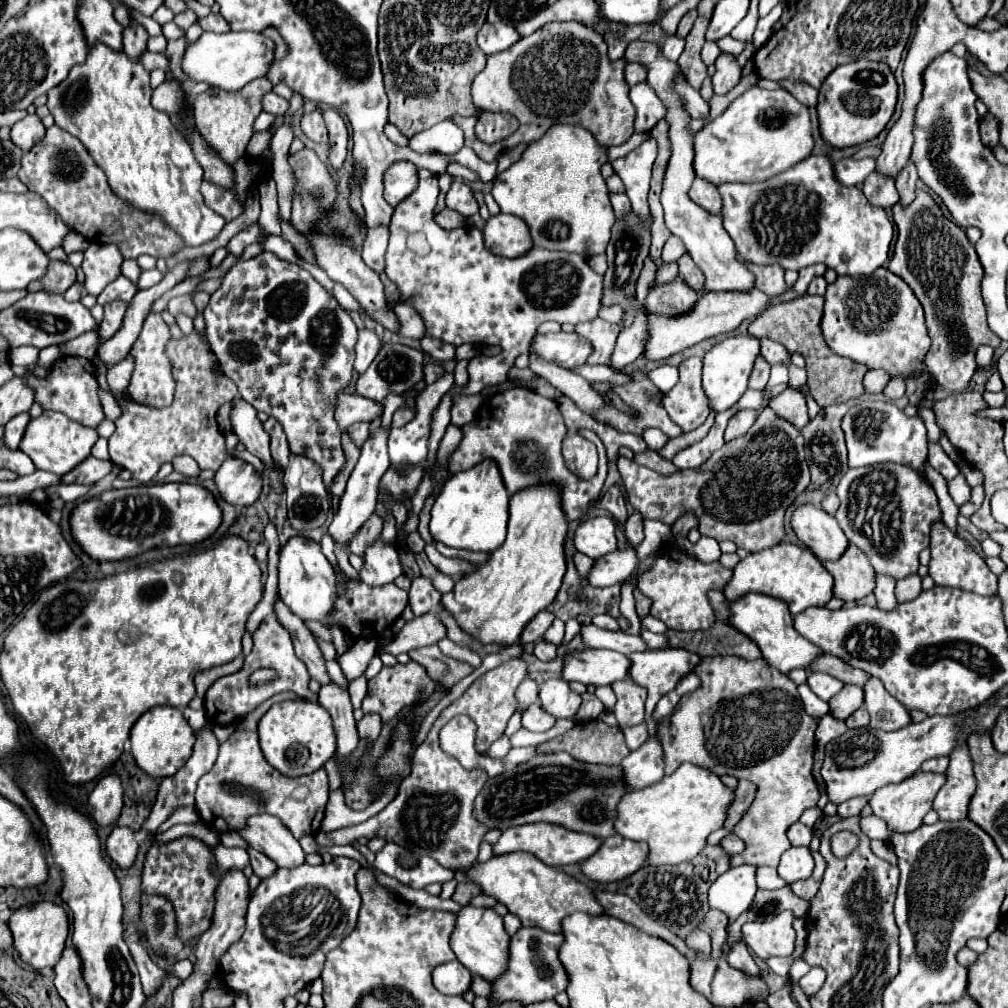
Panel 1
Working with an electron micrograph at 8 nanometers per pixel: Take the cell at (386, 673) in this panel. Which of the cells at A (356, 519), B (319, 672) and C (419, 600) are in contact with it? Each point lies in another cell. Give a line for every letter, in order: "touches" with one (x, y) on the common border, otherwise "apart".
A: apart
B: apart
C: apart

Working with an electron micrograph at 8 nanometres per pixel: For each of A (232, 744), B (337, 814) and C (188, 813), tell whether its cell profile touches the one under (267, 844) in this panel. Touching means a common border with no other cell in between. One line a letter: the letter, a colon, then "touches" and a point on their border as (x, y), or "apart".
A: touches (276, 818)
B: apart
C: apart

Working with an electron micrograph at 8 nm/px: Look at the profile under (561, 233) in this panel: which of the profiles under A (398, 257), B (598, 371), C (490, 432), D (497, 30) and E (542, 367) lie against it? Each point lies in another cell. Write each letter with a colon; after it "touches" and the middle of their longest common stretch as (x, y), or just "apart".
A: touches (561, 250)
B: apart
C: apart
D: apart
E: apart

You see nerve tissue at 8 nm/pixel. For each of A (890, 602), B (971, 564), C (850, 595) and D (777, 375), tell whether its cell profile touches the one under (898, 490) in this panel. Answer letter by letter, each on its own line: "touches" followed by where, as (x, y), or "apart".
A: touches (886, 575)
B: touches (929, 531)
C: touches (865, 556)
D: apart

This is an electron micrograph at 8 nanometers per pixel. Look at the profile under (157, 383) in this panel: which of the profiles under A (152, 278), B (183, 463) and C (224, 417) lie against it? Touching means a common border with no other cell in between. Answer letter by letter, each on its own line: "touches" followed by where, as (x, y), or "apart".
A: apart
B: apart
C: apart

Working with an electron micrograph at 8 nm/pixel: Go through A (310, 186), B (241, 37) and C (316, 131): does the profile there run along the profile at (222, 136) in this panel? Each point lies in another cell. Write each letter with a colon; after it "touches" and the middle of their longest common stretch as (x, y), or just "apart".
A: apart
B: touches (239, 88)
C: apart

